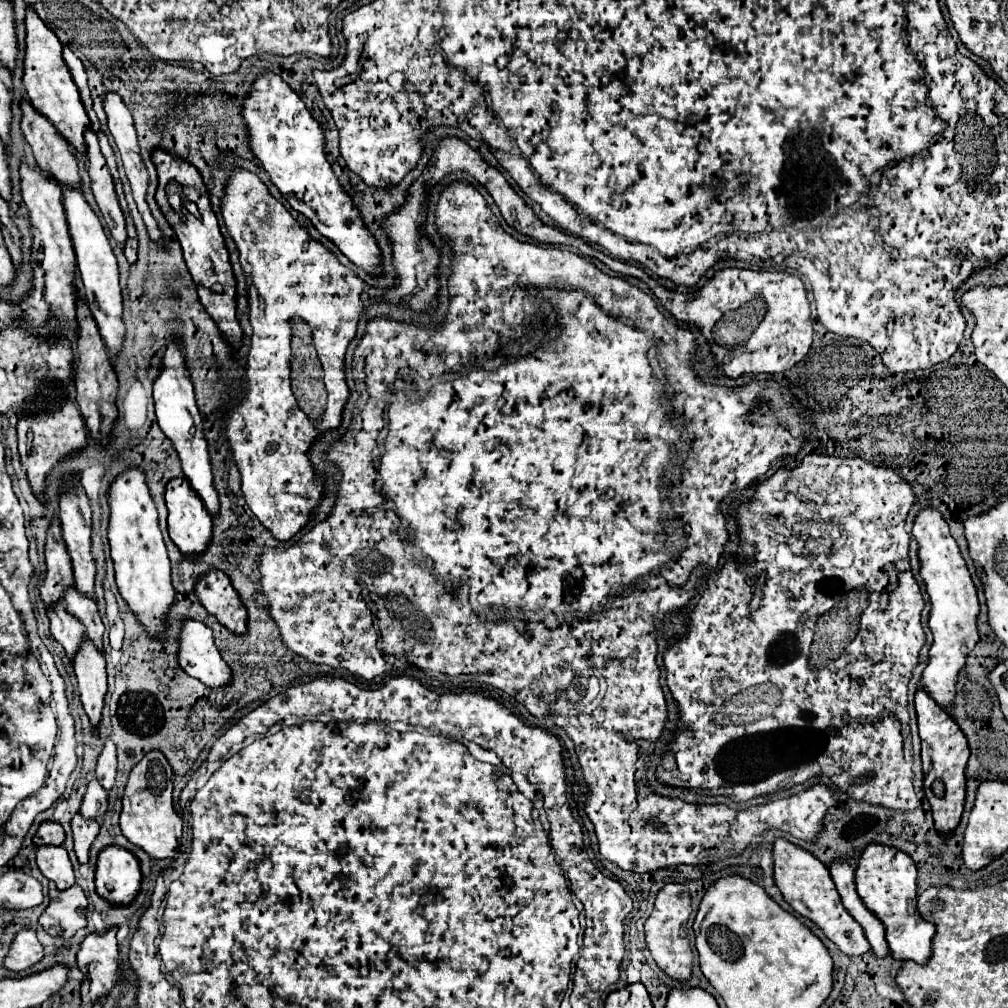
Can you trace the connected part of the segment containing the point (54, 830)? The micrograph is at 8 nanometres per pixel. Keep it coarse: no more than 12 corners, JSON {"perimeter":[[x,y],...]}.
{"perimeter":[[43,822],[33,836],[35,846],[59,846],[65,840],[61,824]]}

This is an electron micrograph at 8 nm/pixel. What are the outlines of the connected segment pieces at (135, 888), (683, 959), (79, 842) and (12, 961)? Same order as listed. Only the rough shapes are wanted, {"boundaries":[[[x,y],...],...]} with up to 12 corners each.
{"boundaries":[[[125,848],[97,860],[97,894],[129,906],[141,890],[139,862]],[[665,884],[645,922],[647,948],[673,980],[691,978],[691,898]],[[77,814],[71,826],[79,864],[89,860],[89,848],[99,834],[95,820]],[[21,930],[5,968],[21,972],[43,958],[35,930]]]}

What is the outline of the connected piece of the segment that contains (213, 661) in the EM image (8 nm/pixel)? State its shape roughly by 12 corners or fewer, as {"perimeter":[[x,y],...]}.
{"perimeter":[[183,624],[179,664],[211,690],[233,682],[211,628]]}

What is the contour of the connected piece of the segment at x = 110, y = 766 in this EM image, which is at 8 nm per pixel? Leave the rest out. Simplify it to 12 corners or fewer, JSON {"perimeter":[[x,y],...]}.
{"perimeter":[[105,742],[95,778],[109,792],[115,782],[115,744]]}

